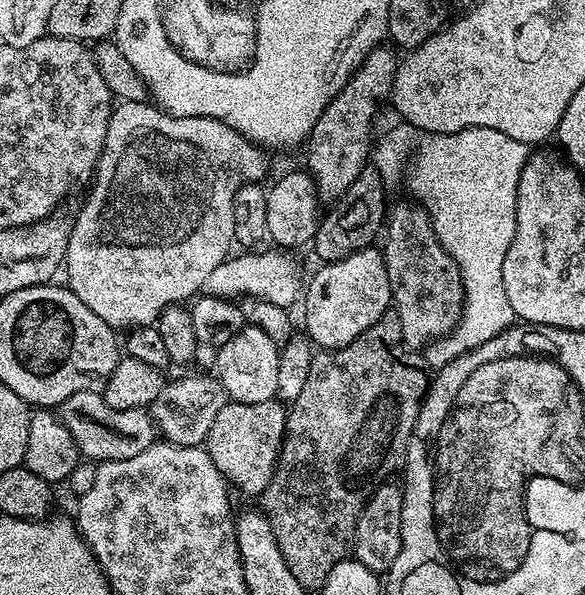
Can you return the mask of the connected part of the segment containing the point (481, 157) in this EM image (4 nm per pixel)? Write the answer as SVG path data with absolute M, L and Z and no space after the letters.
M475 127L454 133L431 133L420 138L413 166L409 169L409 189L414 193L422 209L429 213L433 230L437 232L439 243L455 259L461 272L461 282L465 288L465 306L461 309L461 320L452 333L429 342L423 353L423 361L430 370L440 371L447 363L467 355L477 349L487 339L495 339L504 329L514 324L511 303L503 288L503 259L507 259L507 247L515 239L517 226L517 188L519 175L527 163L530 146L503 135L491 127Z

